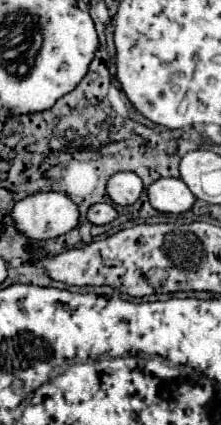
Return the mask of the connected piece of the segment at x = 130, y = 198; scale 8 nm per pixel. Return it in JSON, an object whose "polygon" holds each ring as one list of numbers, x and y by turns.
{"polygon":[[117,172,107,182,107,194,119,206,133,204,141,196,141,192,143,182,135,172]]}

